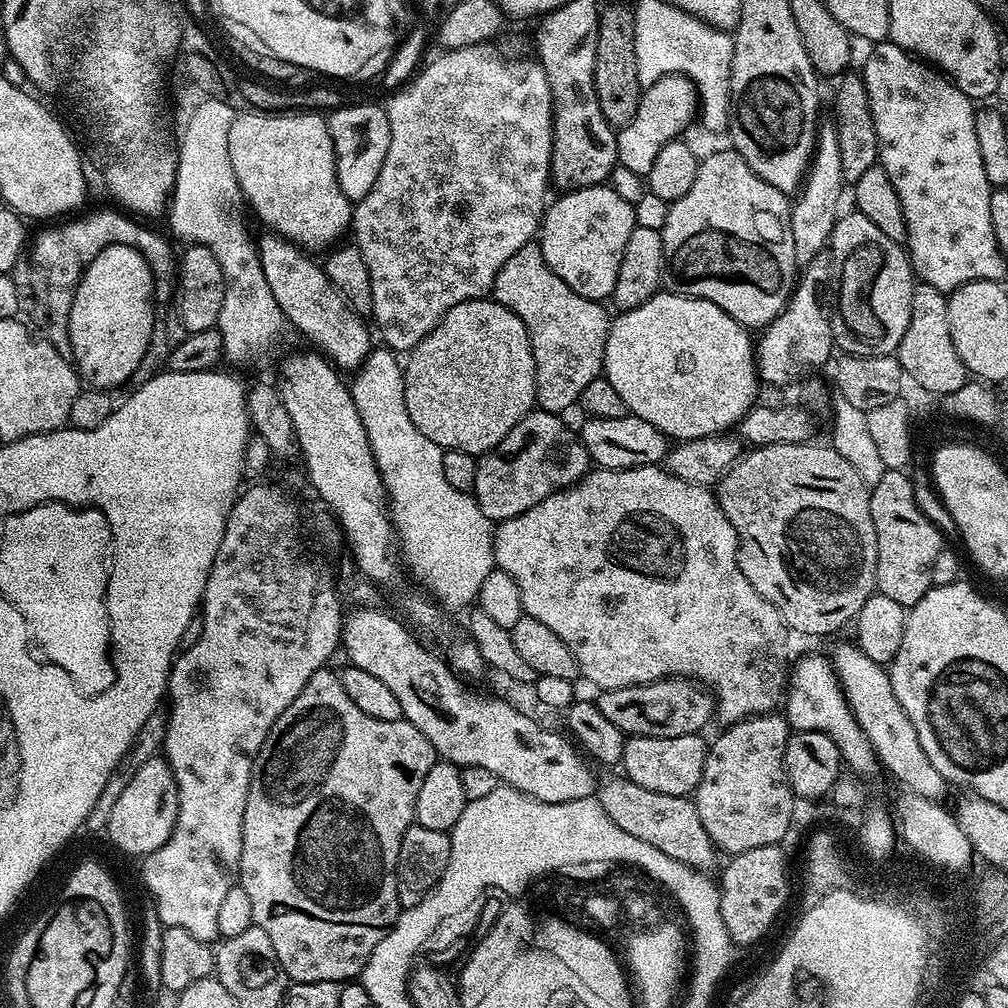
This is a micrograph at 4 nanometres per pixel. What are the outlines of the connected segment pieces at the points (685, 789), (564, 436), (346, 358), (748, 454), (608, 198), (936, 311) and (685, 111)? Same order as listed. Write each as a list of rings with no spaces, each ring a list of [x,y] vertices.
[[[700,734],[678,738],[627,737],[624,742],[623,775],[638,782],[638,786],[646,786],[646,790],[654,790],[658,794],[688,796],[695,793],[708,753],[708,744],[704,738]]]
[[[533,410],[524,416],[496,448],[491,448],[476,461],[478,478],[474,478],[474,495],[482,514],[493,522],[509,520],[542,498],[571,484],[577,484],[590,471],[588,451],[579,435],[563,424],[554,412]]]
[[[267,235],[258,240],[262,274],[266,274],[274,302],[278,302],[285,321],[289,325],[293,324],[312,343],[309,345],[319,349],[337,369],[359,368],[374,347],[373,333],[370,328],[368,333],[364,325],[367,324],[365,317],[358,315],[342,298],[342,294],[338,294],[323,267],[317,261],[315,264],[312,261],[315,259],[305,249],[291,244],[282,235]]]
[[[805,442],[803,444],[766,444],[753,447],[745,451],[739,460],[728,471],[720,476],[715,485],[716,501],[720,503],[722,514],[730,518],[730,526],[734,526],[738,541],[738,559],[742,574],[762,594],[762,598],[769,600],[782,614],[785,624],[793,633],[801,632],[804,636],[828,636],[839,628],[853,623],[857,614],[866,606],[866,602],[877,591],[876,587],[876,531],[874,518],[870,518],[869,485],[864,484],[854,466],[850,466],[842,456],[827,443]]]
[[[607,183],[595,184],[589,188],[574,188],[560,194],[556,201],[549,203],[545,207],[543,217],[540,221],[538,229],[538,243],[542,250],[542,258],[546,258],[546,266],[550,270],[554,270],[554,274],[558,274],[558,278],[562,278],[566,282],[566,286],[570,286],[570,290],[574,290],[578,294],[582,294],[582,298],[587,300],[607,301],[611,297],[614,290],[614,282],[618,282],[618,266],[622,266],[622,254],[626,250],[626,242],[630,242],[630,234],[636,227],[636,210],[630,202],[625,202],[623,198],[618,198],[618,194]]]
[[[923,282],[912,289],[910,298],[910,322],[902,342],[894,353],[902,370],[915,377],[924,389],[932,391],[936,398],[942,398],[958,390],[970,379],[970,373],[964,367],[958,350],[954,350],[954,338],[950,338],[950,318],[948,317],[948,296],[934,286]]]
[[[673,74],[658,78],[658,82],[647,85],[641,91],[640,105],[633,120],[616,132],[616,158],[626,170],[647,177],[658,150],[681,135],[680,131],[698,116],[696,86],[689,76]]]

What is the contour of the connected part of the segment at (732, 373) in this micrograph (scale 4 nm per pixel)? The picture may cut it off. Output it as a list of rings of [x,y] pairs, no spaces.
[[[661,290],[646,302],[642,302],[642,306],[625,308],[619,315],[620,317],[617,320],[615,317],[608,326],[606,350],[604,351],[603,379],[608,380],[610,386],[614,386],[614,390],[618,390],[618,395],[621,396],[622,402],[626,402],[631,415],[650,422],[650,426],[654,426],[662,435],[671,438],[673,441],[681,442],[702,438],[703,436],[713,436],[716,433],[727,433],[729,430],[735,429],[739,425],[740,419],[757,403],[756,384],[758,385],[758,373],[753,337],[748,337],[751,336],[749,329],[742,327],[734,318],[730,318],[730,314],[726,314],[726,310],[714,306],[714,302],[694,298],[693,296],[680,296],[677,292]]]

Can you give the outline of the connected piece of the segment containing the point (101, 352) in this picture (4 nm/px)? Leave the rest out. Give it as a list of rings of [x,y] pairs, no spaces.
[[[130,245],[106,246],[90,262],[77,286],[69,316],[70,344],[73,346],[71,361],[85,385],[93,389],[115,390],[119,384],[127,385],[131,381],[134,370],[138,370],[150,342],[154,319],[153,291],[150,266],[143,254]]]

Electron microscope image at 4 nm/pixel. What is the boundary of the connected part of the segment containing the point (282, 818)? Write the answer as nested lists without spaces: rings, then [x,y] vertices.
[[[325,666],[318,669],[312,675],[310,682],[306,682],[302,694],[298,694],[298,698],[294,698],[294,702],[290,702],[290,706],[286,706],[286,710],[274,722],[270,734],[266,734],[266,742],[262,742],[262,746],[256,755],[256,761],[252,763],[250,790],[246,794],[246,814],[242,818],[242,854],[240,855],[238,887],[246,890],[246,894],[250,897],[250,903],[252,909],[254,909],[252,923],[255,927],[266,930],[266,935],[269,936],[270,942],[274,945],[274,951],[278,953],[278,962],[282,962],[282,970],[292,984],[313,984],[314,982],[334,982],[335,984],[340,984],[345,982],[344,980],[355,981],[360,973],[363,972],[370,954],[374,954],[374,946],[378,946],[378,942],[382,942],[382,938],[386,938],[388,931],[396,925],[396,920],[402,911],[400,899],[398,898],[398,882],[396,881],[398,846],[402,846],[402,834],[406,834],[406,830],[416,819],[418,790],[422,790],[422,781],[425,780],[426,774],[430,774],[430,766],[434,766],[438,759],[434,746],[426,738],[426,734],[422,734],[422,730],[418,730],[418,726],[414,726],[409,720],[402,719],[395,720],[394,722],[382,722],[382,718],[370,718],[370,714],[362,714],[362,710],[358,710],[358,706],[354,706],[354,701],[351,700],[350,694],[346,694],[346,690],[342,690],[342,682],[339,675],[335,671],[331,672],[330,669],[331,667]]]

